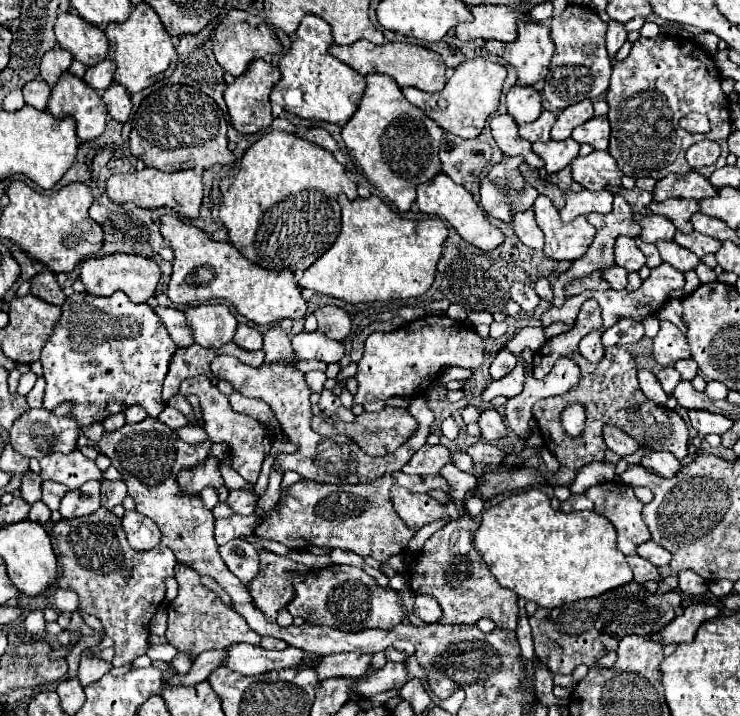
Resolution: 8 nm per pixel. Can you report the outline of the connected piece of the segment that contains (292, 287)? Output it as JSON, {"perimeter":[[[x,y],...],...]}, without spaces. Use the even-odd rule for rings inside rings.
{"perimeter":[[[162,215],[160,233],[174,251],[174,271],[168,283],[172,303],[196,305],[210,299],[226,299],[254,325],[272,325],[282,319],[302,319],[306,315],[306,301],[300,295],[292,271],[274,273],[258,267],[246,261],[230,243],[216,243],[198,227],[186,225],[172,215]]]}

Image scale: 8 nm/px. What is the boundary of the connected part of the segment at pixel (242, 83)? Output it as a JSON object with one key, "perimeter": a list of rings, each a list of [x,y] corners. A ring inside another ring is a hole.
{"perimeter":[[[254,61],[250,63],[248,71],[234,79],[232,85],[228,85],[228,89],[224,91],[224,99],[228,105],[228,113],[230,113],[230,123],[238,133],[244,135],[254,135],[266,127],[272,125],[272,109],[270,109],[270,91],[272,87],[280,81],[280,69],[276,65],[270,65],[266,61]]]}

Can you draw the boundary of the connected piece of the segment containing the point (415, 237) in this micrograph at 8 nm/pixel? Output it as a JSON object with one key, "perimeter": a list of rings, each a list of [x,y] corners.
{"perimeter":[[[342,195],[338,203],[342,207],[342,231],[334,245],[304,271],[298,285],[354,305],[424,295],[434,283],[436,263],[448,237],[446,225],[440,219],[402,219],[374,195],[354,201]]]}

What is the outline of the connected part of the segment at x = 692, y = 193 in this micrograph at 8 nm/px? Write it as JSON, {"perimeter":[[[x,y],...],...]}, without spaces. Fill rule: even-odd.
{"perimeter":[[[690,171],[686,175],[670,175],[664,177],[662,181],[656,183],[654,191],[654,201],[664,201],[670,197],[682,197],[682,199],[704,199],[704,197],[714,197],[714,193],[718,191],[716,187],[710,185],[710,181],[706,177],[702,177],[696,171]]]}

